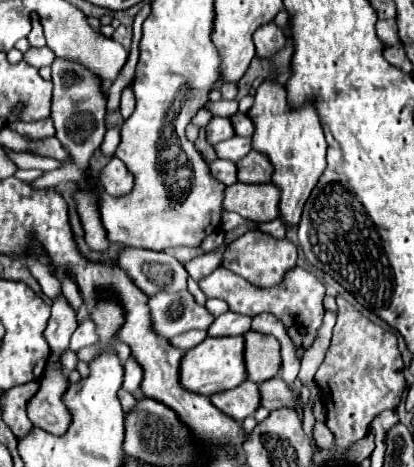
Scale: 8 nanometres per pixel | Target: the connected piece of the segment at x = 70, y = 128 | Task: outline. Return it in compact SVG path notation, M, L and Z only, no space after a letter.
M57 60L53 62L53 102L51 102L51 120L55 126L55 136L61 140L61 144L69 150L71 162L63 164L61 170L45 172L41 178L31 182L35 188L55 188L61 182L79 182L83 176L83 170L89 166L89 158L99 148L103 136L105 136L105 96L101 92L101 86L97 84L97 76L83 68L81 64L69 62L69 60Z

